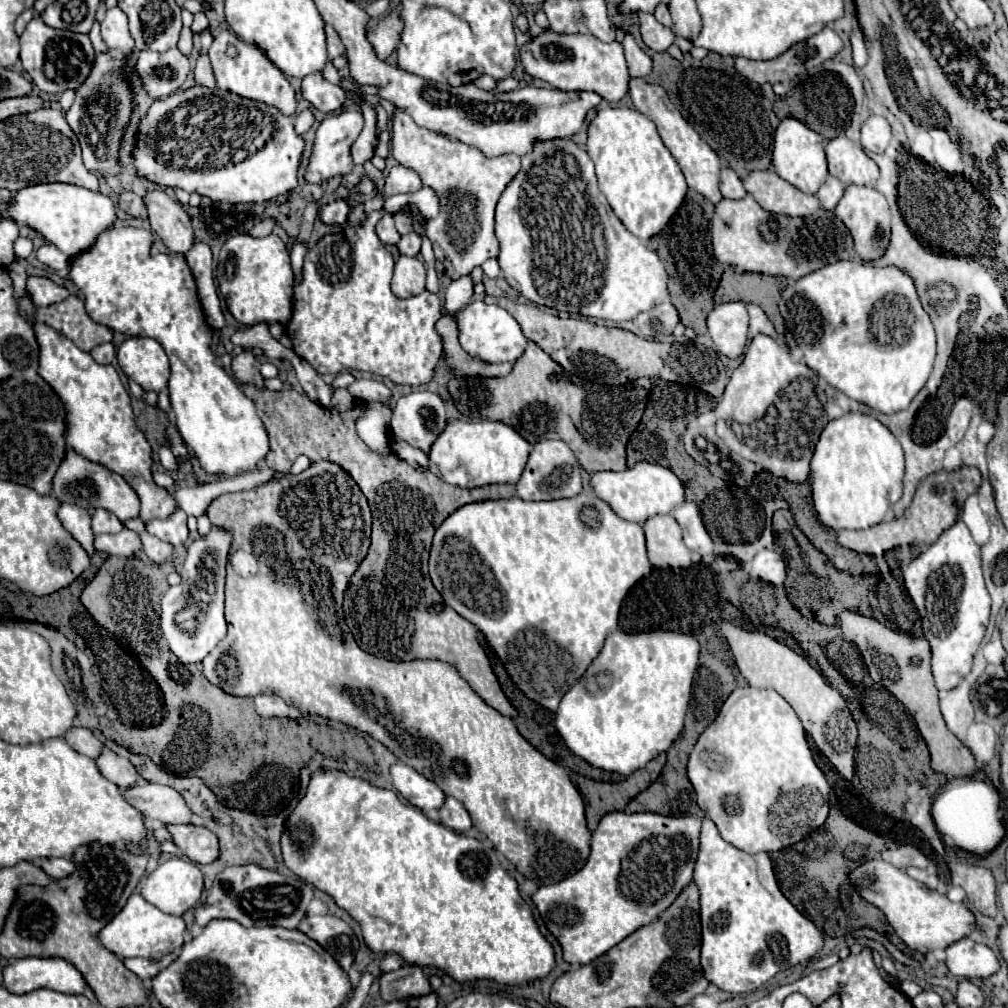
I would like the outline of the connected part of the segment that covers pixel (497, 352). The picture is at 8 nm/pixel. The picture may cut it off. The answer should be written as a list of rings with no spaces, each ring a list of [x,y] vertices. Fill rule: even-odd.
[[[473,299],[463,309],[463,313],[459,313],[457,327],[463,351],[473,359],[481,359],[483,363],[505,363],[505,361],[515,363],[527,347],[527,339],[521,333],[519,323],[499,305],[487,305],[481,299]]]

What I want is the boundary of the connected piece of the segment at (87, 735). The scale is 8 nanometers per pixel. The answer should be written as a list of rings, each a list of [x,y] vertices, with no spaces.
[[[73,727],[65,733],[65,741],[81,755],[87,755],[91,759],[99,757],[99,753],[103,751],[103,743],[89,731],[83,727]]]

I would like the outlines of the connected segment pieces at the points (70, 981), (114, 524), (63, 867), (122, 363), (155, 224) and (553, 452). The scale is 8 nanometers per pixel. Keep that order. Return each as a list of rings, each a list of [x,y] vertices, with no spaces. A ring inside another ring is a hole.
[[[25,957],[13,961],[3,971],[3,985],[11,993],[29,993],[41,987],[65,993],[65,995],[81,995],[85,993],[83,975],[65,959],[59,957]]]
[[[97,509],[93,515],[93,533],[103,535],[103,533],[119,533],[123,529],[123,523],[111,515],[105,509]]]
[[[39,859],[35,861],[51,879],[63,879],[75,871],[71,859]]]
[[[129,337],[117,351],[119,367],[145,391],[163,391],[169,381],[169,359],[155,339]]]
[[[155,189],[145,195],[145,205],[149,211],[149,221],[153,233],[179,255],[187,255],[187,251],[195,243],[191,219],[185,213],[183,205],[171,199],[163,189]]]
[[[555,439],[539,441],[533,447],[529,463],[517,483],[517,497],[525,501],[553,501],[553,499],[577,497],[579,493],[581,493],[581,467],[569,445],[565,441],[555,441]]]

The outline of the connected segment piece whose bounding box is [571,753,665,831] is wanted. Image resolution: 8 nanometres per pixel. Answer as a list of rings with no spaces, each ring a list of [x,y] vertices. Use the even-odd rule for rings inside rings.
[[[661,753],[657,759],[649,761],[645,769],[635,771],[621,783],[599,783],[573,773],[571,781],[585,799],[585,815],[589,829],[595,831],[603,815],[611,811],[623,811],[633,797],[645,791],[645,787],[649,787],[659,777],[663,765],[665,765],[665,755]]]

